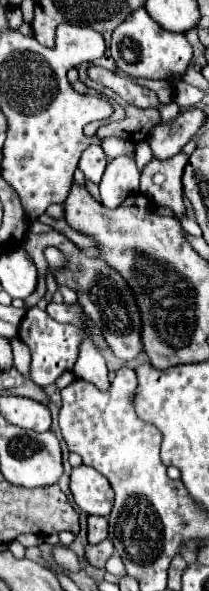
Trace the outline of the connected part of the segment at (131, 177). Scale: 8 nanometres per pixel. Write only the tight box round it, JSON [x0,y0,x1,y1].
[100,156,140,208]

